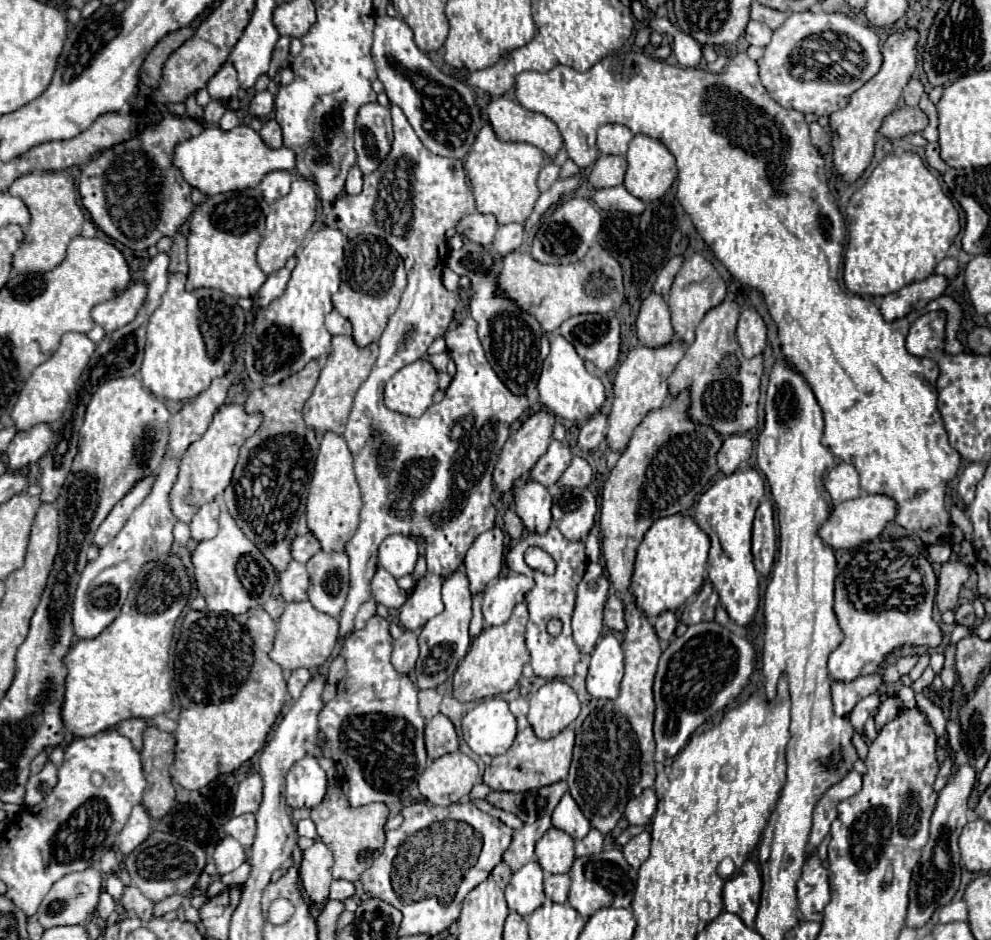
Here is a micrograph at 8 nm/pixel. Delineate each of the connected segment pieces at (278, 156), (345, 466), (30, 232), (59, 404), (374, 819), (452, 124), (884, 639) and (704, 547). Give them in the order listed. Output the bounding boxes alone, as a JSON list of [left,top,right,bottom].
[[173,124,295,196],[307,432,361,552],[7,172,85,274],[11,332,95,430],[311,780,389,882],[371,16,481,158],[829,538,941,680],[631,514,709,618]]

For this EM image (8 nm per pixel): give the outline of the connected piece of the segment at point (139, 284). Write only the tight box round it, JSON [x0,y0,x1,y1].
[91,278,149,334]

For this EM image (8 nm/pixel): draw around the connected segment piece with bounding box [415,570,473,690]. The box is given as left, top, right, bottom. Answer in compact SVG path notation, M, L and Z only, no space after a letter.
M457 570L453 572L449 578L445 578L443 582L443 604L445 610L431 618L421 634L419 634L419 660L417 660L417 686L421 690L427 688L435 688L439 684L443 684L445 680L449 680L457 668L457 664L465 658L469 646L471 646L471 636L469 636L469 622L473 616L471 610L471 590L469 590L469 578L465 576L465 572Z

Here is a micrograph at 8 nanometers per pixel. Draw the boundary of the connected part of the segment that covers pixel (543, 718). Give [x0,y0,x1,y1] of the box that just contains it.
[527,680,579,738]

